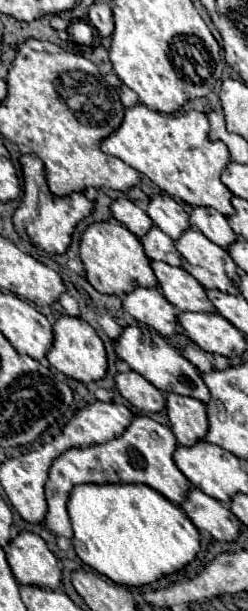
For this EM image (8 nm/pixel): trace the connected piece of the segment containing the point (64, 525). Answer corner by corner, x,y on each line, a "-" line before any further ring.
137,414
133,416
127,430
117,436
115,440
109,440
105,444
95,444
89,448
69,448
61,456
57,456
49,468
49,480
45,484
45,498
47,498
47,516
45,524
55,536
71,538
71,522
65,510
69,492
75,484
93,482
93,484
105,484
105,482
139,482
147,484
153,490
161,492
171,502
181,504
185,500
185,494
189,490
189,480
183,476
183,472
173,462
173,450
177,448
177,440
171,432
171,428
161,426
159,422
151,420
149,416

